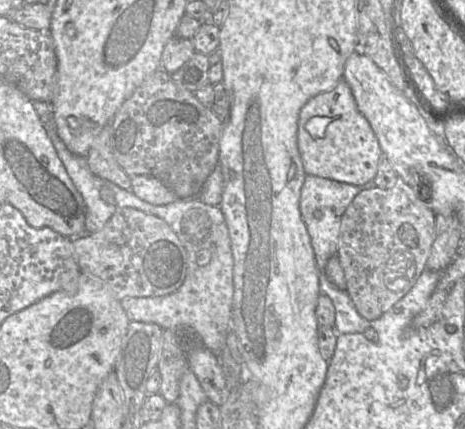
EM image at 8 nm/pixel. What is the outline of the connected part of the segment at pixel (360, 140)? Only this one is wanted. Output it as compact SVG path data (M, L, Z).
M343 79L333 90L314 96L302 107L298 149L307 175L352 185L373 181L383 156L375 133L358 110L351 88Z

